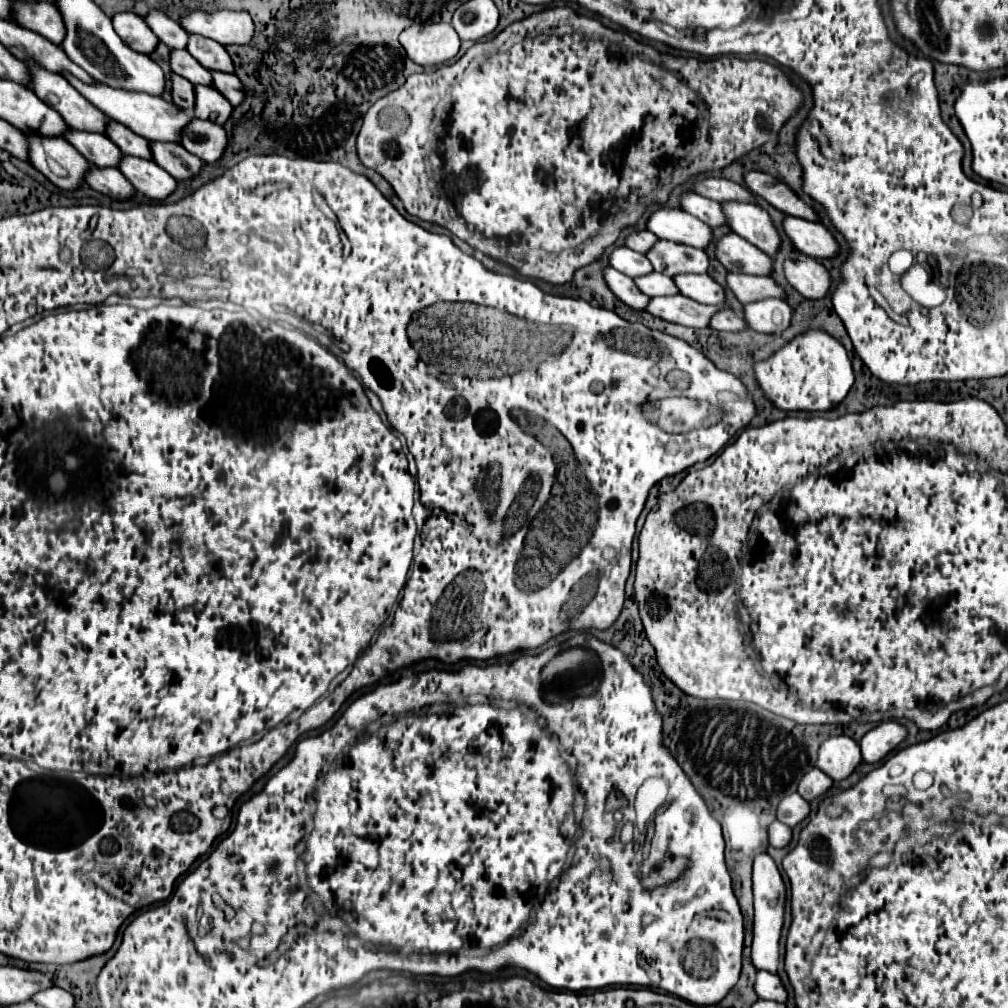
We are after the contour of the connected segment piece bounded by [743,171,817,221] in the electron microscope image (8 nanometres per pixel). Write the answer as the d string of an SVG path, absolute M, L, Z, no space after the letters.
M749 171L743 175L743 179L745 179L745 185L751 193L763 197L769 205L783 211L785 215L817 221L815 211L807 203L803 203L795 193L791 193L789 187L785 183L781 183L779 179L765 175L761 171Z

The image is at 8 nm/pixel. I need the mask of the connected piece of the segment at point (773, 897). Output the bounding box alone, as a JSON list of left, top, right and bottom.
[751,853,785,973]

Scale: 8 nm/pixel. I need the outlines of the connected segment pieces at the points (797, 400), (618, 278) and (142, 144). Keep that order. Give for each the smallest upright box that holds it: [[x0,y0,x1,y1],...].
[[753,329,855,411],[603,267,649,309],[105,119,151,159]]

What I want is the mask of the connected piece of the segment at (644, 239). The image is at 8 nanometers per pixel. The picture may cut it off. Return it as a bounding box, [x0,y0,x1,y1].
[625,231,657,253]

